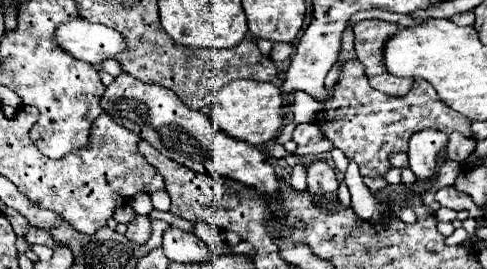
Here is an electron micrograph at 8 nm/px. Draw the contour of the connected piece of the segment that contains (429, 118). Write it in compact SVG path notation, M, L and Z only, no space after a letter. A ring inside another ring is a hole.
M347 28L343 34L343 46L339 54L339 62L345 62L345 68L339 76L339 82L335 84L333 100L323 106L323 110L317 112L317 124L321 126L323 134L333 142L335 148L343 150L343 154L359 164L361 176L383 176L391 164L389 164L389 154L407 150L407 140L413 132L423 130L423 128L437 128L447 134L451 132L461 132L463 136L471 136L471 120L459 116L457 112L449 110L437 98L437 92L429 82L423 82L421 78L415 78L409 94L401 98L391 98L373 90L365 78L365 70L361 62L355 62L355 52L353 52L353 30Z

